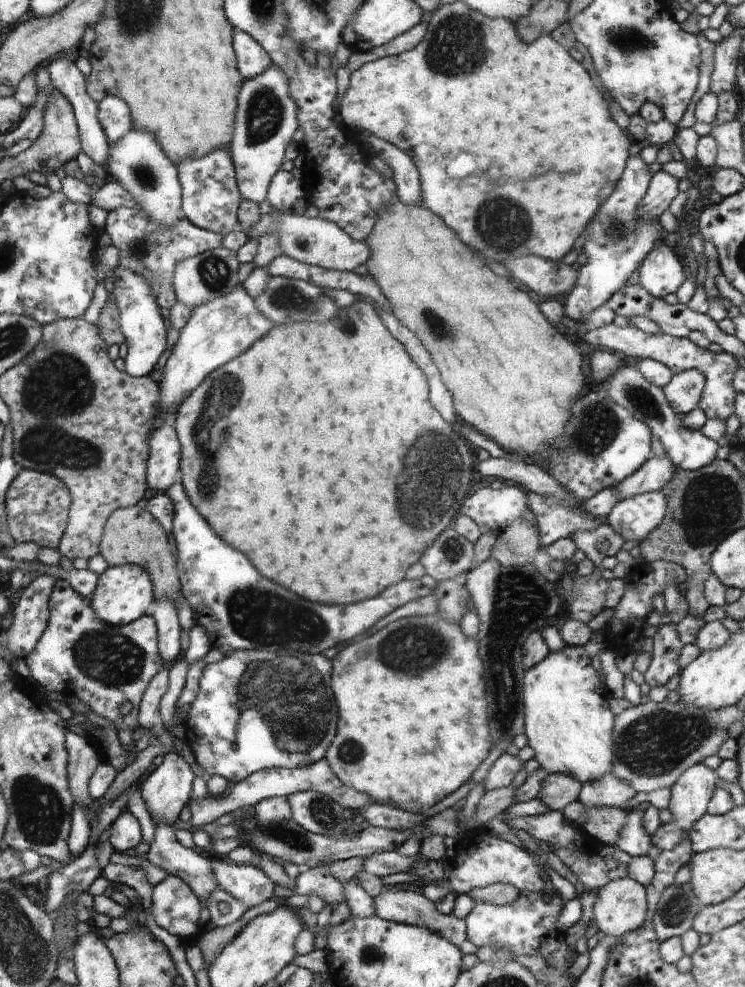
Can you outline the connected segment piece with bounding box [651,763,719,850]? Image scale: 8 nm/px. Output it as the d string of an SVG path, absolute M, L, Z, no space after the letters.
M703 763L694 764L679 775L678 780L672 786L672 797L670 798L669 809L672 812L672 820L668 824L661 824L658 831L651 837L652 845L662 850L672 850L678 846L678 842L684 840L684 836L690 833L694 822L707 813L712 794L717 788L719 777L715 770L711 770Z

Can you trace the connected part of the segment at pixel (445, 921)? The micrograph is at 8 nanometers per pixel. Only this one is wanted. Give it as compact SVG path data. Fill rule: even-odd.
M398 888L378 894L372 902L376 908L376 916L386 921L426 926L441 933L446 940L458 947L467 939L465 920L441 914L422 892Z

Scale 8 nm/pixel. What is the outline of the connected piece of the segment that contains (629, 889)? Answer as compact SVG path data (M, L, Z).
M629 877L616 878L598 890L593 920L598 931L623 936L640 929L646 921L646 890Z

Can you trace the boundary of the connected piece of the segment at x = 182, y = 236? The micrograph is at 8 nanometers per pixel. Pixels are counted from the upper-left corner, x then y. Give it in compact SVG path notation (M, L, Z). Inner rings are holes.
M124 206L108 213L104 231L110 236L111 244L120 250L119 266L130 268L132 272L148 277L150 284L153 285L153 294L158 304L161 308L168 310L172 310L174 304L177 303L174 268L177 268L182 260L191 259L194 256L203 255L206 251L221 247L225 238L221 233L197 228L185 217L172 228L158 228L158 224L154 224L154 220L148 220L148 216L140 212L139 208Z

